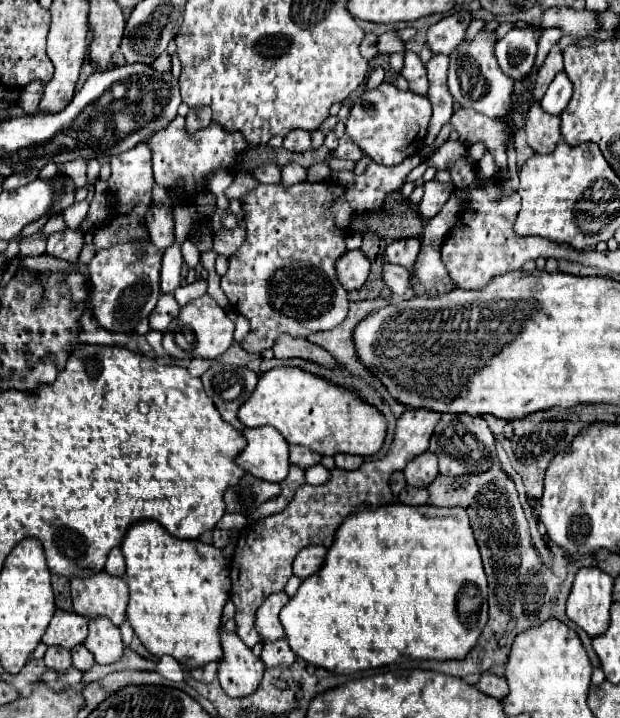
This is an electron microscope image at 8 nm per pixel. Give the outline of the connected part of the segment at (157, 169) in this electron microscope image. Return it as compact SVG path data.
M176 117L166 129L158 131L150 141L148 147L152 151L152 163L154 163L154 179L162 187L174 187L184 185L186 195L192 199L196 191L202 191L206 173L220 169L226 169L234 165L236 155L246 149L246 141L240 133L228 133L218 127L218 123L212 123L210 127L188 135L184 129L184 117Z

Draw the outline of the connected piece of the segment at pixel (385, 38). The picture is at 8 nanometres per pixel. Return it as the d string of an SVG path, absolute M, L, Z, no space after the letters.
M388 31L384 35L378 37L378 51L380 53L396 53L396 51L404 51L404 43L400 39L396 39L394 31Z

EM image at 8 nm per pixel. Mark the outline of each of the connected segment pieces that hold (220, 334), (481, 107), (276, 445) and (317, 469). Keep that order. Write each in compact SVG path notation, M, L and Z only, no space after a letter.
M202 295L180 309L180 315L170 321L168 331L164 333L162 345L168 355L176 359L216 359L234 343L234 323L226 317L224 309L210 295Z
M480 31L474 39L464 39L452 53L448 65L448 89L454 101L462 107L470 107L478 113L488 115L490 119L502 119L508 122L510 115L510 95L514 89L514 79L504 75L500 69L494 47L496 47L496 33L494 31Z
M270 425L246 429L248 445L238 455L238 465L258 479L280 483L288 475L288 443L286 439Z
M320 463L310 467L310 469L306 469L306 483L310 483L310 485L322 485L328 479L330 479L330 471Z

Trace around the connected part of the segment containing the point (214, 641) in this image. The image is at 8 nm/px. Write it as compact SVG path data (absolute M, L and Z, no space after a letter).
M140 521L126 533L126 539L122 541L122 551L126 557L126 583L130 587L126 617L142 645L158 659L170 655L190 669L200 669L212 661L222 661L222 607L230 597L228 557L222 553L222 549L206 545L200 539L172 537L166 529L160 527L160 523Z

